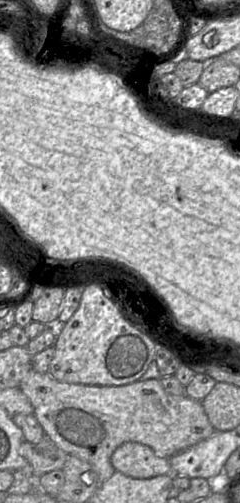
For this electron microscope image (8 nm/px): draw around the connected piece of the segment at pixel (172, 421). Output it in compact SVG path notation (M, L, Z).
M31 369L19 388L30 400L34 415L46 436L68 455L88 462L98 476L99 485L115 473L111 456L124 442L141 443L150 447L157 456L170 458L207 439L215 431L201 401L187 395L174 396L167 393L159 379L138 380L121 386L91 386L60 382L48 373Z

